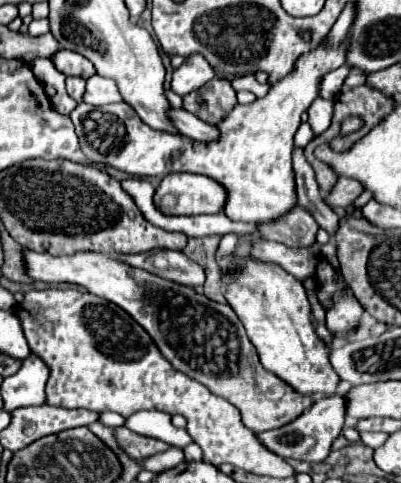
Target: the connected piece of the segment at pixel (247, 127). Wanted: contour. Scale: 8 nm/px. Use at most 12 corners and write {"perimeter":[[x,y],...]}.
{"perimeter":[[318,45],[218,141],[150,129],[124,101],[70,119],[90,161],[200,173],[232,221],[296,205],[292,141],[344,49]]}

